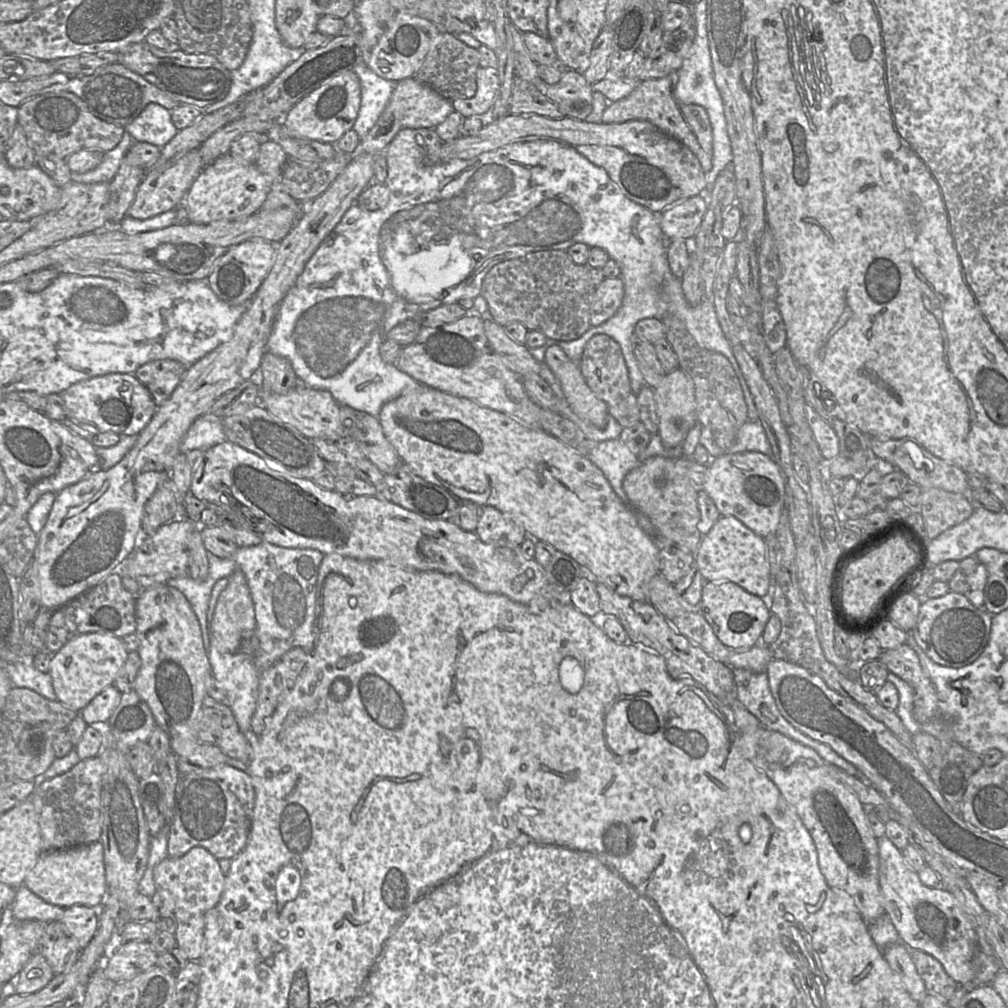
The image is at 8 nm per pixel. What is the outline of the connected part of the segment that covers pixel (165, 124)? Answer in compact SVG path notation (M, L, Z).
M149 103L136 118L124 128L135 142L146 142L159 148L166 145L178 132L178 129L171 120L171 111L157 103Z

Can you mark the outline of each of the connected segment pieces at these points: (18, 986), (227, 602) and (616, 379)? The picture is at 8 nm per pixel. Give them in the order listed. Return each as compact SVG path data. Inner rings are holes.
M40 951L35 953L11 981L15 987L15 994L26 995L36 993L44 988L53 978L45 957Z
M236 570L229 577L226 588L220 593L209 627L212 635L210 647L215 647L218 652L225 654L237 653L242 641L254 634L256 619L253 600L241 570Z
M597 334L587 342L579 367L589 388L608 407L616 405L633 393L621 347L613 338L606 334Z

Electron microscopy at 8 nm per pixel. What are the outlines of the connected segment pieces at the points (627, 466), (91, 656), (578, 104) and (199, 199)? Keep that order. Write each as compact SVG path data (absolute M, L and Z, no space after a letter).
M619 438L598 442L588 458L609 481L623 502L627 502L623 490L624 477L642 462Z
M87 633L71 639L50 661L49 674L57 700L79 714L96 695L114 685L127 656L122 639L111 634Z
M568 69L559 82L544 89L563 117L584 121L592 111L592 89L582 71Z
M225 154L203 167L187 191L182 204L189 221L208 224L216 221L238 220L256 213L264 203L271 181L255 164L239 161Z

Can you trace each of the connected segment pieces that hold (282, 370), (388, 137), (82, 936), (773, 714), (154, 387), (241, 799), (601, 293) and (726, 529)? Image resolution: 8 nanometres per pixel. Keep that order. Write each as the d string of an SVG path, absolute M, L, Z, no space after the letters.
M265 352L258 373L252 379L261 392L285 394L295 384L296 374L291 362L271 352Z
M406 78L396 83L391 99L368 134L360 140L359 152L380 154L385 151L395 135L406 128L432 128L442 123L454 111L451 100L443 97L416 78Z
M75 905L64 910L60 922L83 950L91 942L99 927L99 911L84 905Z
M737 668L733 669L733 675L737 693L737 701L739 701L745 707L745 709L747 709L753 716L755 716L759 720L762 727L779 732L787 736L788 738L813 749L824 761L844 770L848 774L857 775L860 778L864 778L864 776L852 763L839 756L828 745L813 740L798 731L781 715L770 691L768 677L765 672L756 673L746 669Z
M173 359L153 360L140 366L134 376L148 389L156 406L161 406L174 392L188 366Z
M217 765L180 775L168 835L168 858L180 858L192 848L202 847L218 860L232 860L247 844L254 804L255 791L247 772L229 765Z
M618 278L604 279L596 288L590 308L589 323L596 327L610 319L620 308L624 284Z
M721 516L702 537L694 563L707 582L728 580L759 597L770 592L771 567L765 539L734 516Z

